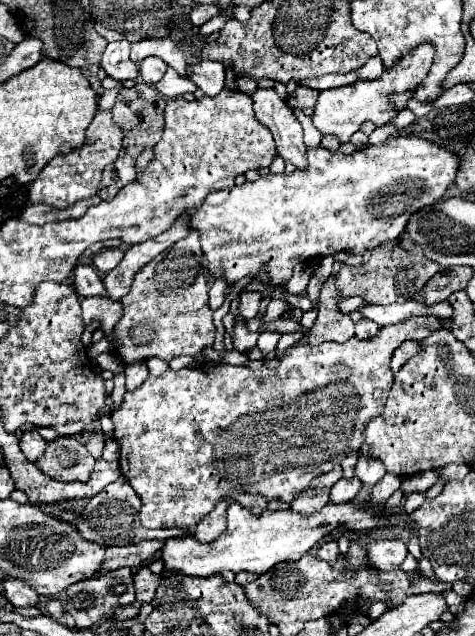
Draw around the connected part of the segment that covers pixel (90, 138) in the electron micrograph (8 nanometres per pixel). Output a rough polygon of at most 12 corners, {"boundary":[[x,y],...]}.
{"boundary":[[97,111],[85,143],[55,157],[29,201],[65,209],[97,193],[123,129]]}

